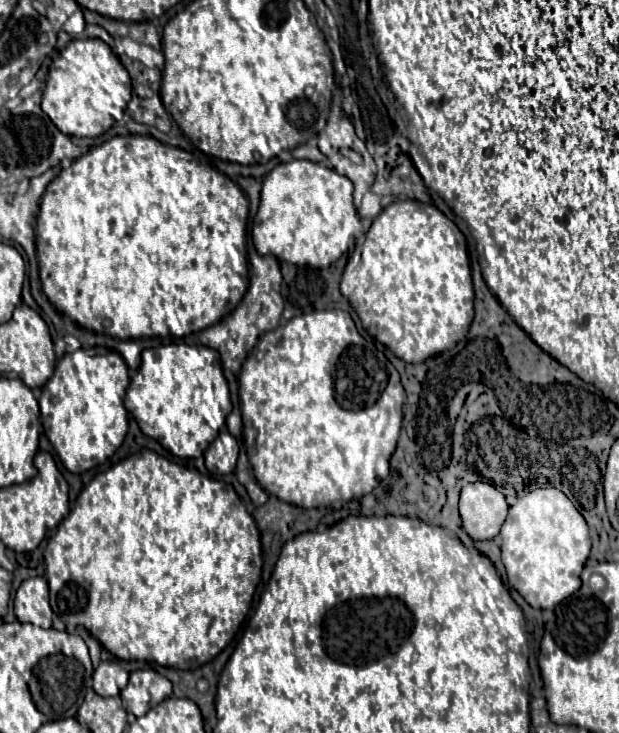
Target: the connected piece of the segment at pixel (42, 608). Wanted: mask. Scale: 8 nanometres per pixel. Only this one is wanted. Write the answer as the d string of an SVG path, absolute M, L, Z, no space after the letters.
M41 576L23 580L17 588L13 608L19 622L29 622L39 628L51 628L53 612L49 606L47 580Z

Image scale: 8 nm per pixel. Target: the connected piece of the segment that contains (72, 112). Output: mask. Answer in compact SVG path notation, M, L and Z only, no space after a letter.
M71 40L53 60L43 90L41 108L63 134L95 138L107 132L113 122L123 118L132 90L131 78L125 66L103 40Z

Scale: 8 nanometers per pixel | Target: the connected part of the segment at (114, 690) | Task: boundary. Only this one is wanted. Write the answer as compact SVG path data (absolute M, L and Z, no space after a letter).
M102 661L92 675L93 690L101 696L119 696L121 688L117 680L129 680L129 673L119 662Z

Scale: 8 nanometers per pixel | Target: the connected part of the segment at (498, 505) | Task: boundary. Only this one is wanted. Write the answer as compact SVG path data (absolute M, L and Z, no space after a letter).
M473 482L461 490L459 514L465 532L473 540L491 540L507 518L505 496L487 482Z

